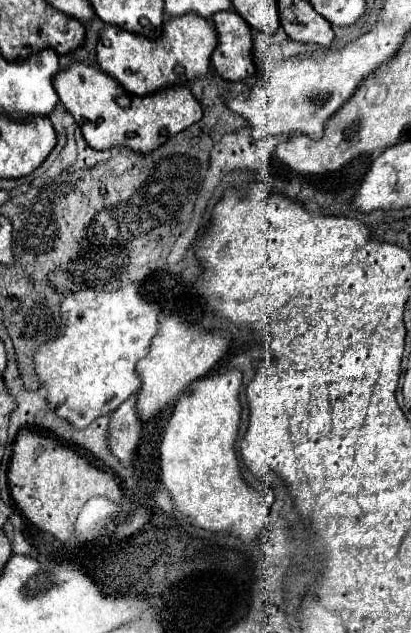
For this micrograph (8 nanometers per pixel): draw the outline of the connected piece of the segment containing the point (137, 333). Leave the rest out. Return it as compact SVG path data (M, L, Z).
M125 283L125 287L119 287L115 291L85 289L69 295L61 303L61 317L63 321L67 321L61 337L43 343L37 349L35 359L35 371L41 377L41 383L47 387L49 407L59 417L67 419L73 427L83 429L99 415L111 415L129 395L137 393L141 379L137 379L137 371L133 371L133 367L147 355L149 343L157 333L159 313L159 303L145 301L139 283Z

